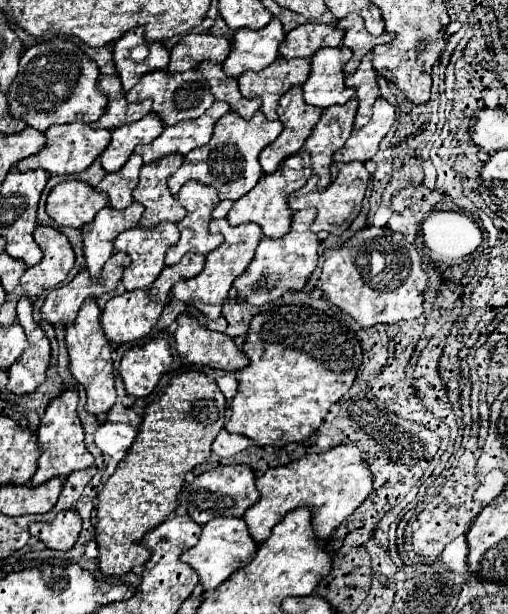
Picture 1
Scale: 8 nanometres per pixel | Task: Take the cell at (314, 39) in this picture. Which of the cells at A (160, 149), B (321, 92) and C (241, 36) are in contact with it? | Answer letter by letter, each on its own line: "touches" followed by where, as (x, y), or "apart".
A: apart
B: touches (325, 47)
C: touches (280, 45)

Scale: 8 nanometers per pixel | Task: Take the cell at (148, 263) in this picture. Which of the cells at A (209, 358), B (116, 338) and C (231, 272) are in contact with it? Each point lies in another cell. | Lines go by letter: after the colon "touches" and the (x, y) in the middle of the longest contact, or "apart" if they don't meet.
A: apart
B: touches (147, 288)
C: apart

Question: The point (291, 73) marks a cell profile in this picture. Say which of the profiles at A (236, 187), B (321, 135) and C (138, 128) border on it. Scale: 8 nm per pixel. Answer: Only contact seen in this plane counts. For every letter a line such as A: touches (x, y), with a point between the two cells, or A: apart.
A: touches (266, 117)
B: apart
C: apart

